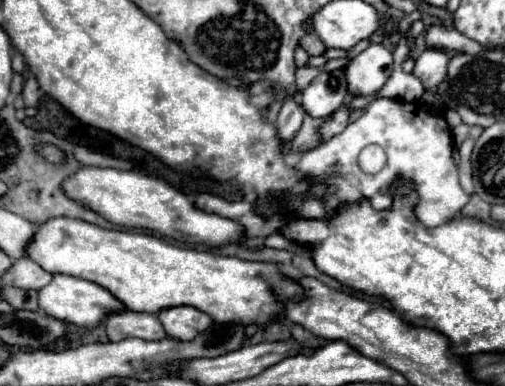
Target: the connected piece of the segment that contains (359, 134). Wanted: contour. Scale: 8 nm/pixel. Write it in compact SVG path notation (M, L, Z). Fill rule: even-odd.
M377 98L341 134L313 150L303 152L301 160L297 162L297 170L305 176L311 176L311 180L323 180L329 184L329 192L323 200L299 198L287 202L287 212L301 218L323 218L327 216L327 212L361 198L369 198L375 210L385 210L393 202L389 190L397 184L399 176L409 178L417 184L417 194L421 200L415 208L415 214L427 228L449 222L469 202L469 194L463 192L457 180L457 166L453 162L453 140L445 118L419 104L409 104L403 100ZM369 144L379 144L387 152L385 168L377 174L365 174L357 164L359 152Z

